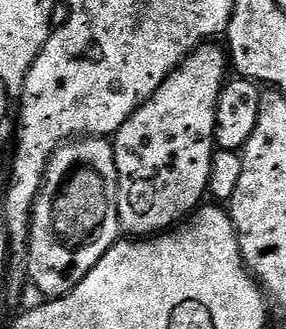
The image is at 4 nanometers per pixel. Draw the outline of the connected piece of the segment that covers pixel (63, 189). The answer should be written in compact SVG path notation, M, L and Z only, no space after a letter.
M75 138L59 146L46 163L42 188L39 189L38 197L34 199L34 209L30 212L30 242L28 259L24 264L29 283L35 284L46 298L68 294L119 239L118 175L113 143L106 138Z

